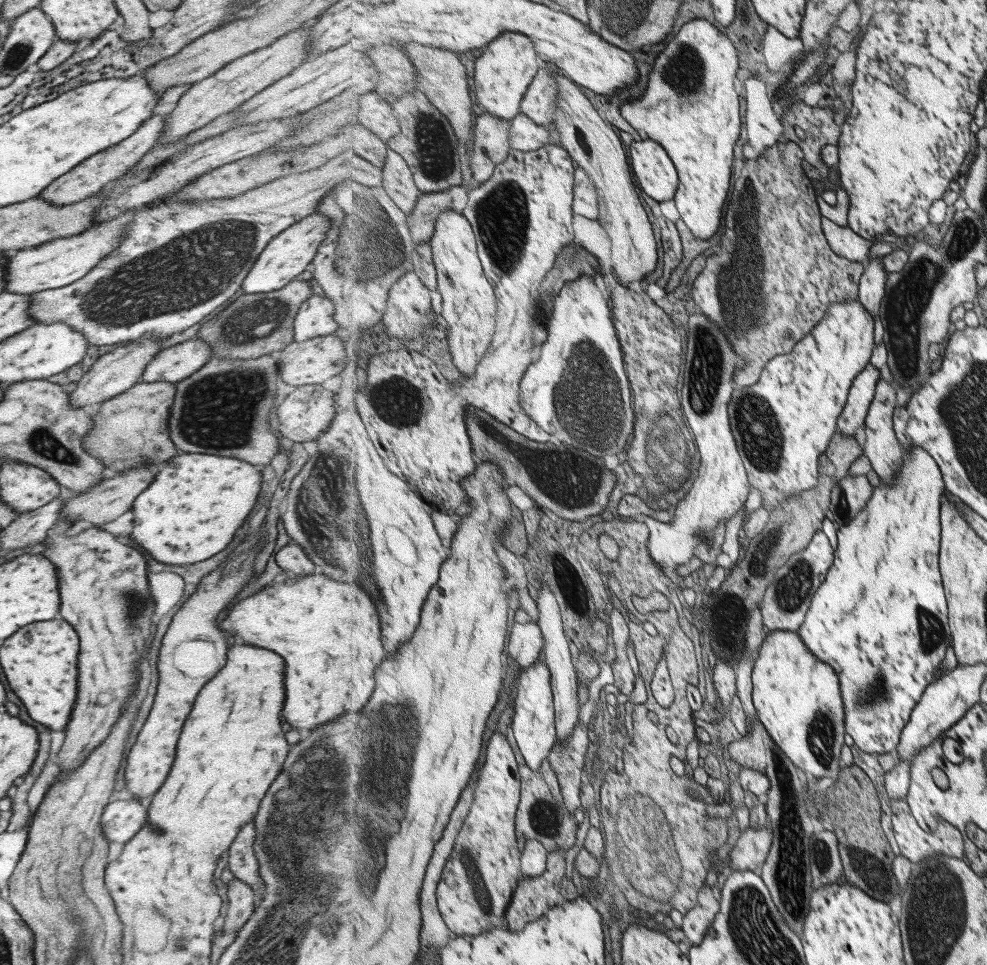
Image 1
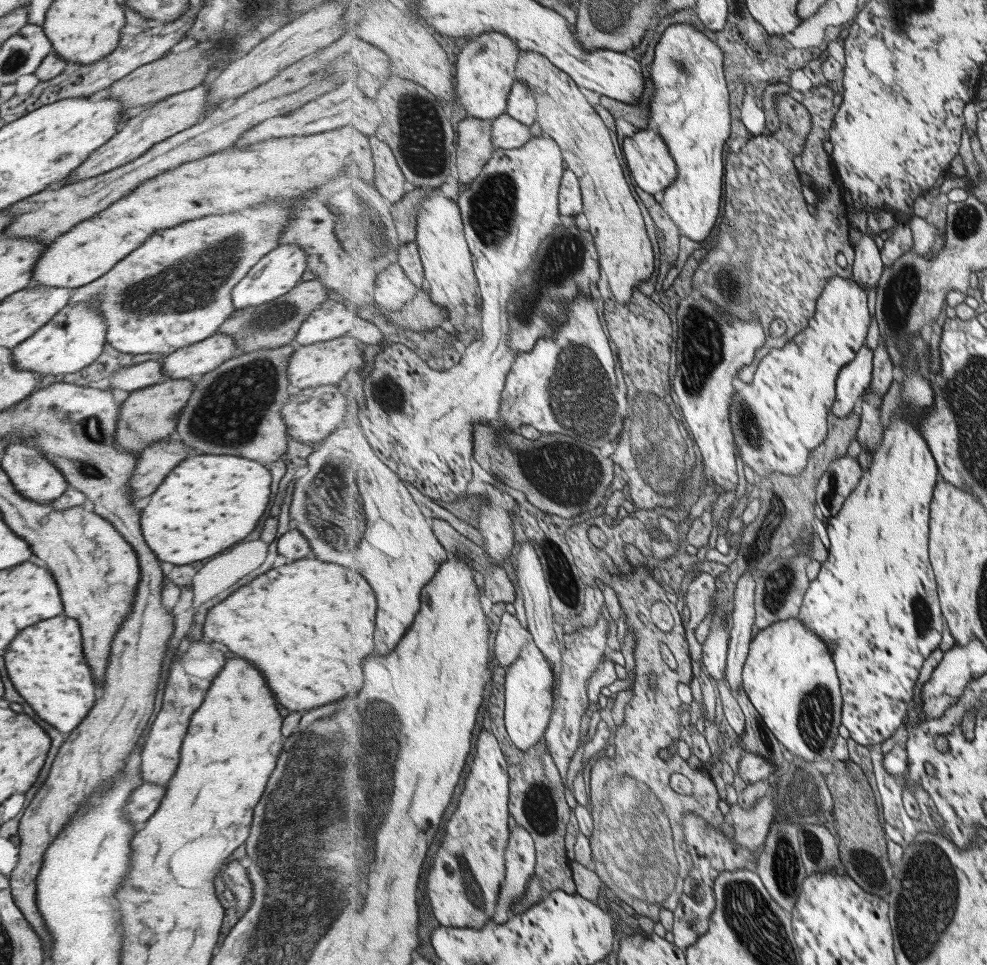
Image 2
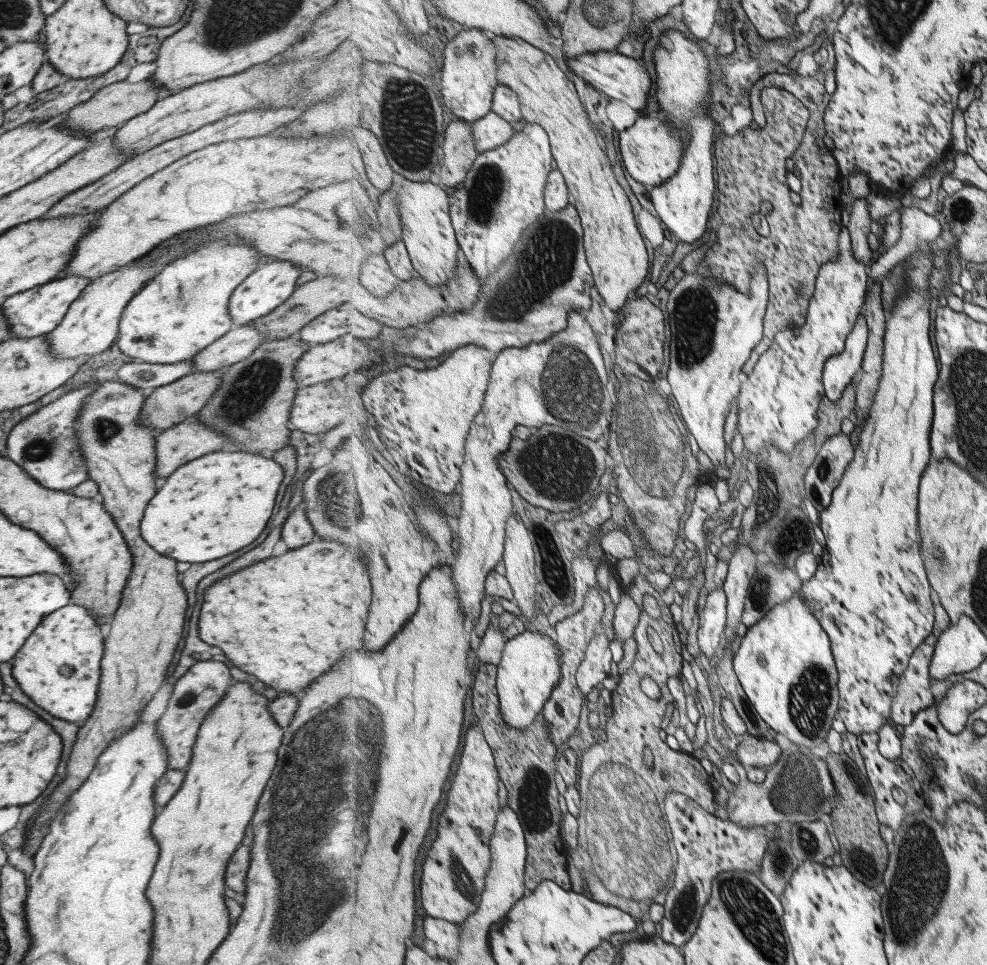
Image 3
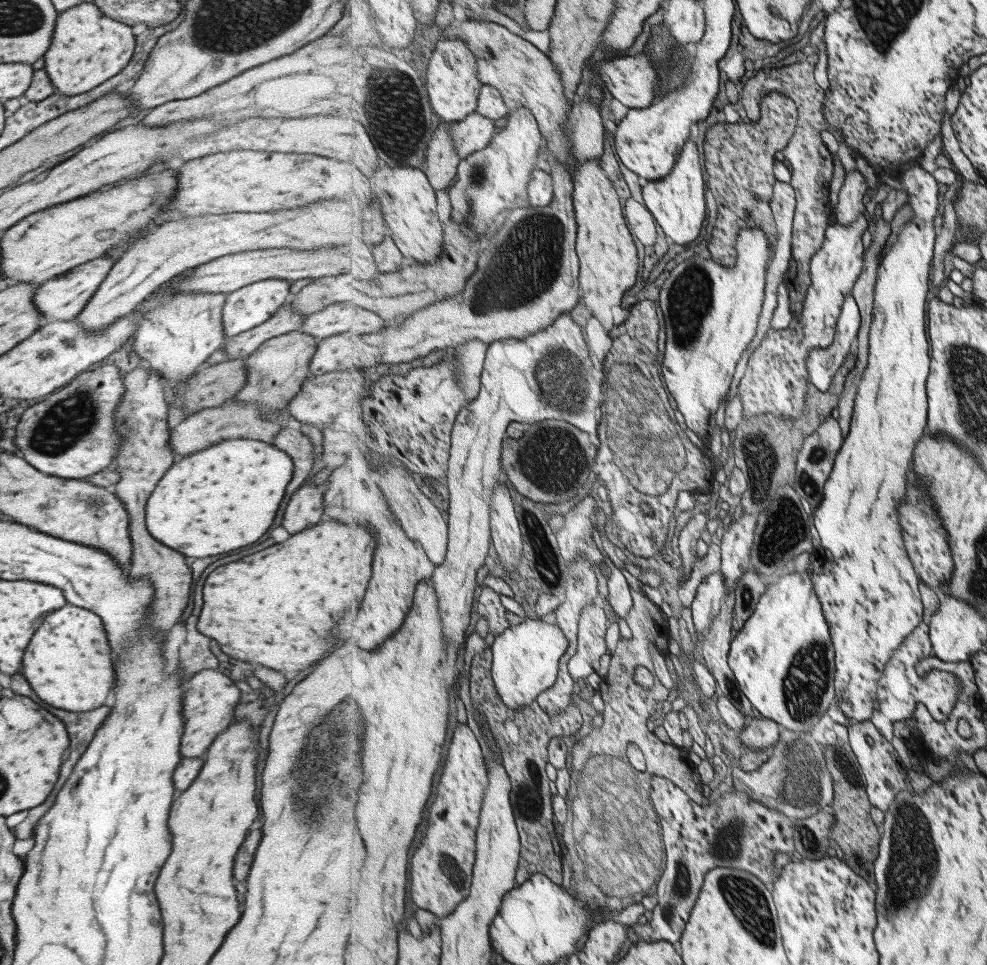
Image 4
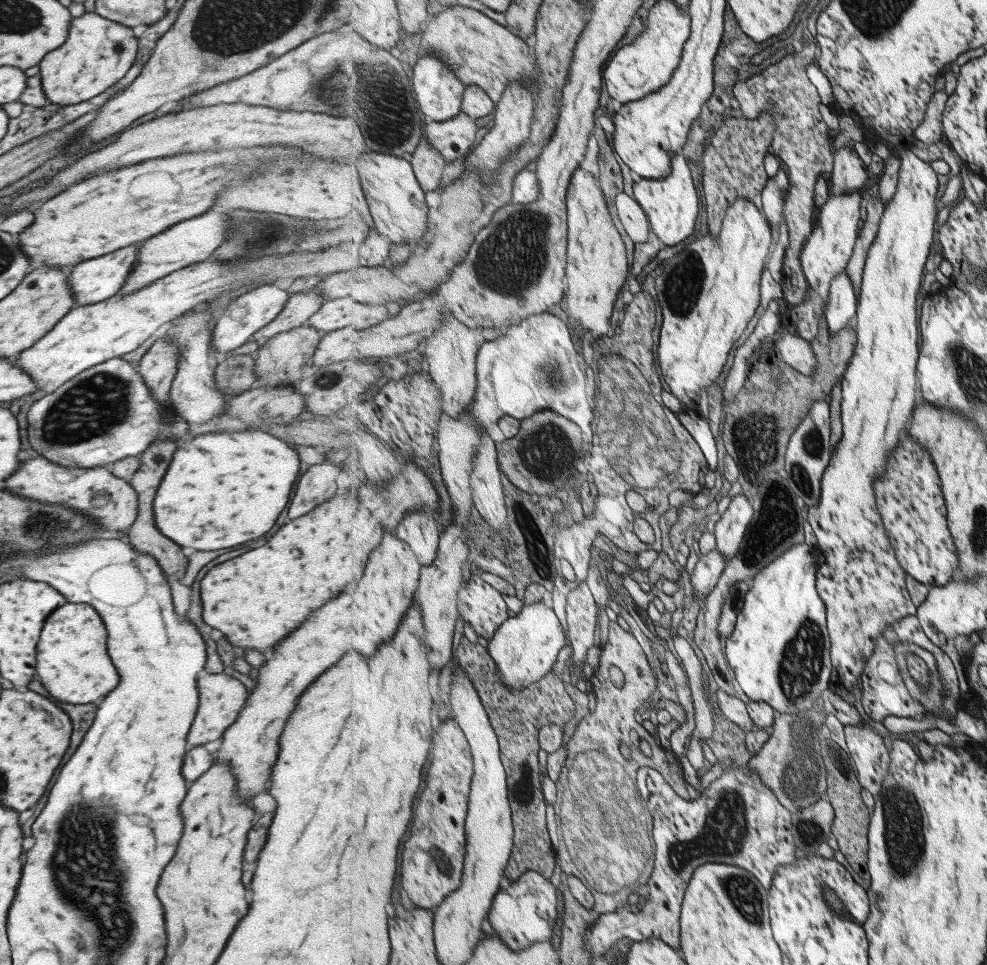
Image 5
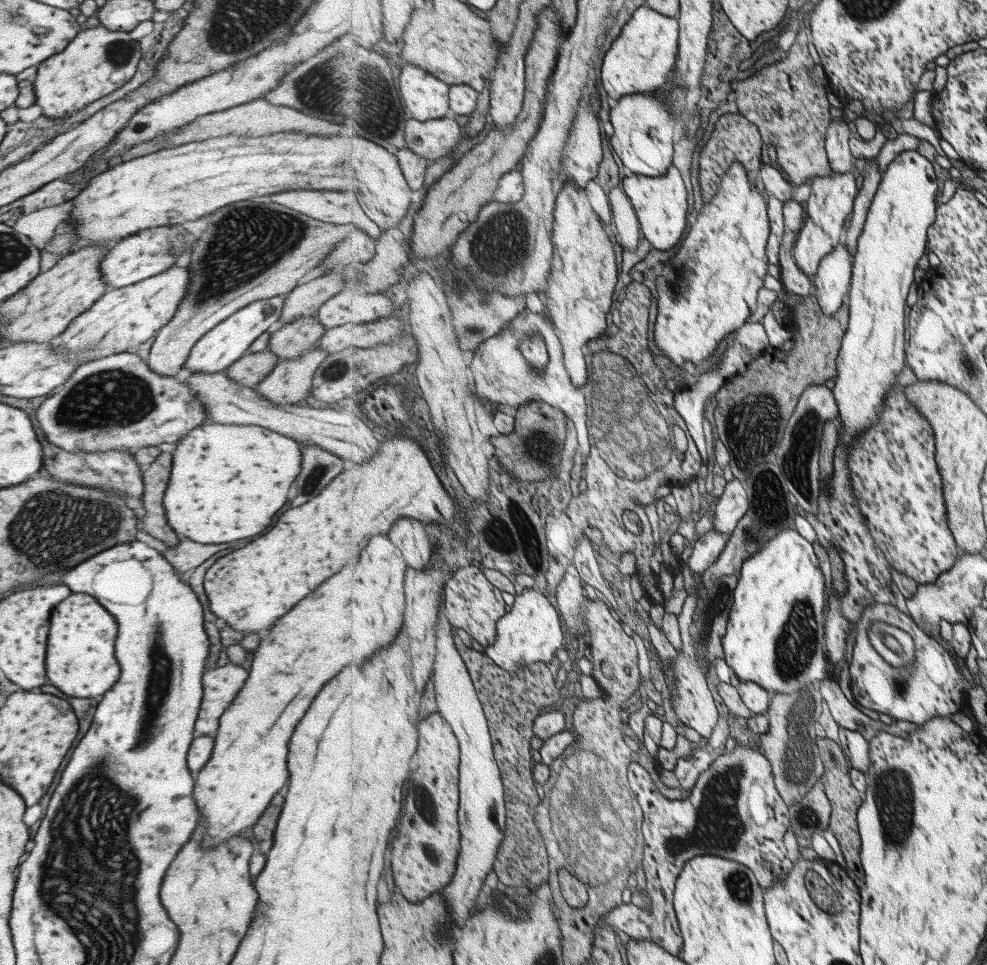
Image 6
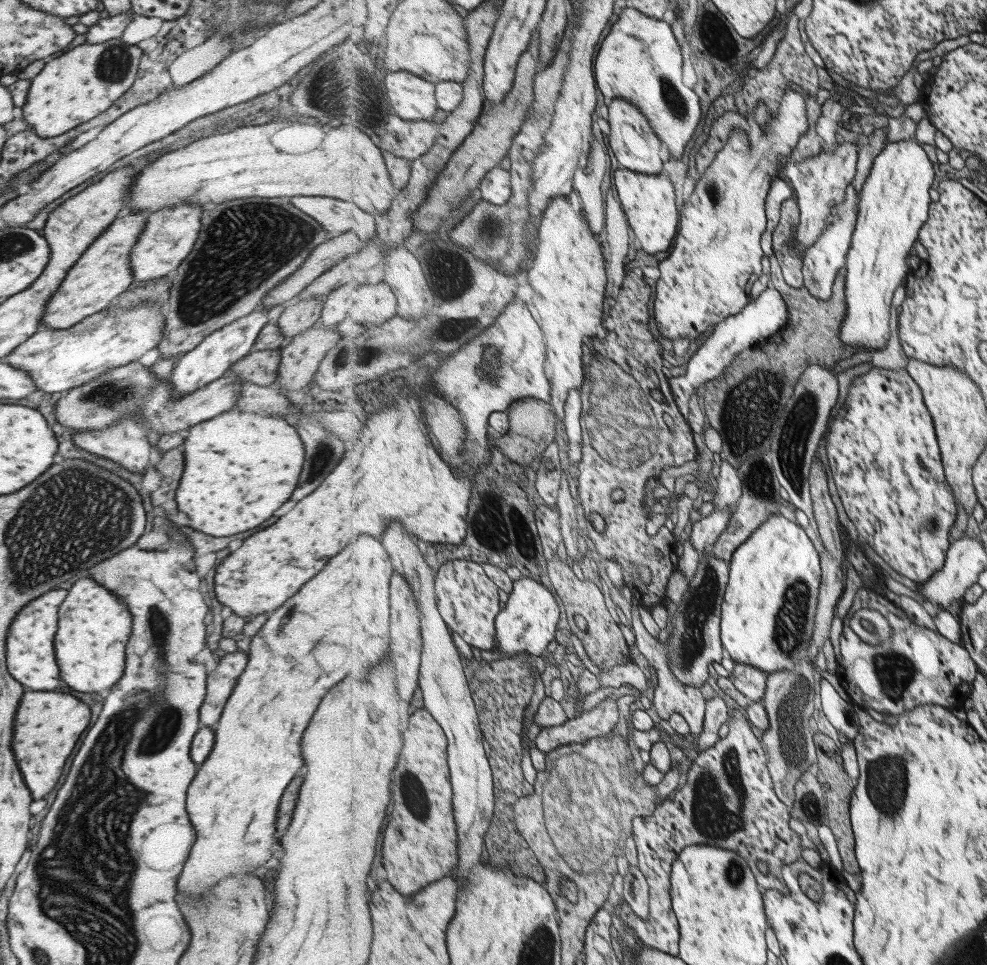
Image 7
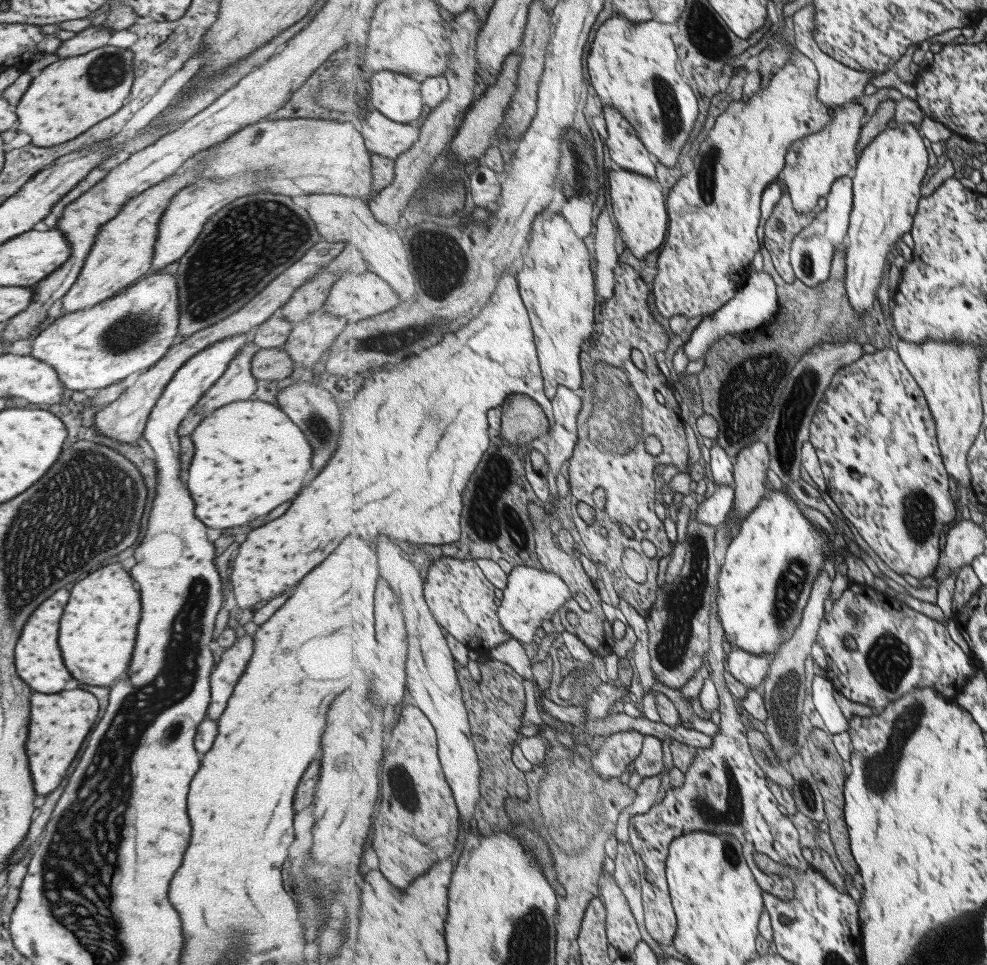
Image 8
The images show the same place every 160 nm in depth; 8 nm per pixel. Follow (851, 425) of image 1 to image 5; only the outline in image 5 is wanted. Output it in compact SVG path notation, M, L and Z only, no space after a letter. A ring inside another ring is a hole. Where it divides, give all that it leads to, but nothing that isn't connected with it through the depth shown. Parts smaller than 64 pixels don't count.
M846 273L836 274L831 285L831 294L826 308L830 333L837 336L858 315L858 298L851 277ZM783 327L775 340L775 348L780 353L782 364L789 364L797 374L813 377L817 362L808 341L789 334Z

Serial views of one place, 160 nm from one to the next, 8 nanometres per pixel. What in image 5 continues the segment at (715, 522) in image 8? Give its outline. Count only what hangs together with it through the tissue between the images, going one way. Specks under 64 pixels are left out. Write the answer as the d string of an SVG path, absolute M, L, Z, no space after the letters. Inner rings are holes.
M718 548L709 554L699 554L699 561L691 575L693 593L697 599L705 600L716 590L726 563L726 558Z

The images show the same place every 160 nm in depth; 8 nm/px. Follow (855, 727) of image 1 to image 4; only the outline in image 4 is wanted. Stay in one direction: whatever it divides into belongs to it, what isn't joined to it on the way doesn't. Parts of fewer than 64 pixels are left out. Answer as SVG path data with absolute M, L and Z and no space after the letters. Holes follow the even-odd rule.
M912 164L911 168L904 172L901 184L910 196L909 204L914 210L914 218L904 226L898 241L881 259L875 289L874 317L870 334L869 367L867 367L867 371L865 371L865 375L861 379L861 385L859 385L859 393L857 393L857 399L855 399L855 410L849 435L845 438L843 448L837 455L833 472L826 482L824 500L821 502L821 506L817 508L817 512L815 512L815 526L819 528L818 534L821 538L821 546L811 552L811 566L807 572L807 576L813 582L813 590L819 593L819 602L821 602L821 608L823 608L823 612L826 615L831 642L833 642L833 648L835 648L835 696L837 698L837 707L844 710L844 713L849 718L854 718L857 723L872 720L875 702L878 702L878 690L881 687L882 675L885 672L887 663L894 657L894 652L899 650L903 642L906 642L906 639L910 637L910 634L922 624L923 612L925 612L925 606L923 606L923 600L921 600L921 592L919 592L921 580L919 580L920 576L906 547L905 534L903 534L905 531L900 522L899 505L905 501L908 481L912 480L916 446L923 439L923 435L927 434L926 427L929 425L930 398L927 394L927 382L933 369L933 358L932 346L929 346L929 338L927 338L927 296L929 296L929 274L931 274L931 264L933 264L933 250L936 247L935 236L937 236L935 234L935 220L933 220L933 216L939 214L939 192L941 192L941 186L939 186L939 181L934 177L933 173L929 174L919 164L918 166Z

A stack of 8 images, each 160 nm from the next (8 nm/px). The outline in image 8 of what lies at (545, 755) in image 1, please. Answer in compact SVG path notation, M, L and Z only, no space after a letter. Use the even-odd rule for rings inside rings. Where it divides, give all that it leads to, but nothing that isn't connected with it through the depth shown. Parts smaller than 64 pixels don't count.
M515 566L508 575L498 615L503 628L521 642L533 642L545 620L553 618L566 602L573 598L570 586L554 571L533 566Z

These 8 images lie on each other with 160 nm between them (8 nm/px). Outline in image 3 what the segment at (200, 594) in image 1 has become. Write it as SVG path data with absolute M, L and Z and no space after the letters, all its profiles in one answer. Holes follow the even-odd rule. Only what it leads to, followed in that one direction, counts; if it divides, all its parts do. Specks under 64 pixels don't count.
M210 658L192 664L174 682L166 709L156 721L158 739L165 749L167 769L182 770L186 767L203 717L224 697L224 692L231 681L228 668L222 662Z

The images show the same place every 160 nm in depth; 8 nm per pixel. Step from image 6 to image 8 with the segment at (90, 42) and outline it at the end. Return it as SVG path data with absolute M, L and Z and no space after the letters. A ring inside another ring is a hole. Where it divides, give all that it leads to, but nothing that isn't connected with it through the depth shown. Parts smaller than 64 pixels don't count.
M103 45L79 56L58 58L31 79L23 96L14 106L15 129L31 137L36 147L55 146L91 128L96 122L117 112L132 85L132 52Z

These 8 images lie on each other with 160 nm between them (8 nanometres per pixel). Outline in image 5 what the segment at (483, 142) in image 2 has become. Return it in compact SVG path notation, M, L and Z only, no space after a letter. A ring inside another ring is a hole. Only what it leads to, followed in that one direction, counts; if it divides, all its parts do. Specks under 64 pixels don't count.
M423 138L410 159L424 191L438 191L441 178L448 166L446 158L427 139Z

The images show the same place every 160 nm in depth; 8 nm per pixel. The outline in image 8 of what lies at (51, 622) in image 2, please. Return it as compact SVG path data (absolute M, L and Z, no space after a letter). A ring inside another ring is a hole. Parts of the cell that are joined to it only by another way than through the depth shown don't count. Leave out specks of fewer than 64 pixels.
M119 564L103 566L91 572L89 576L85 576L83 580L75 582L75 586L71 586L69 590L69 600L59 620L59 638L57 638L57 646L61 650L61 658L63 658L67 672L75 680L89 684L89 686L109 686L116 682L119 674L125 674L129 658L131 658L139 610L141 610L139 591L131 582L129 574Z

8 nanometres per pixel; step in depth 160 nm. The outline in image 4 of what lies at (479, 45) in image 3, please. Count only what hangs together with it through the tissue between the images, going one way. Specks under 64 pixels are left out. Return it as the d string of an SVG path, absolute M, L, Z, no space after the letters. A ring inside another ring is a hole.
M442 38L427 49L425 56L427 88L436 114L445 123L465 120L478 109L481 89L484 87L482 79L479 78L477 55L461 39Z

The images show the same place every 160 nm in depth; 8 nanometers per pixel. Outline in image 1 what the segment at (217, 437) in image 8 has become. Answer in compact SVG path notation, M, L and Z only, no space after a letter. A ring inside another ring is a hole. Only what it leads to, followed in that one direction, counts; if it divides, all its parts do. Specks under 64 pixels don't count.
M181 454L169 458L155 474L155 480L133 500L133 540L143 546L157 562L164 565L191 565L223 550L235 530L243 524L251 512L259 492L259 472L235 458L211 456L211 454Z

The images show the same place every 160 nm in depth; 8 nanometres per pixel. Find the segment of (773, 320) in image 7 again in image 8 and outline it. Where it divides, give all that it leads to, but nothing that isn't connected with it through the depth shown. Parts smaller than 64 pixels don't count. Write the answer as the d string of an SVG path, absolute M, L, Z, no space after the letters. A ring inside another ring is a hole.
M753 271L748 281L740 286L735 298L708 317L704 317L692 332L691 338L683 346L686 355L691 361L706 360L706 355L723 338L729 336L742 336L773 322L780 310L778 286L775 279L765 271Z

